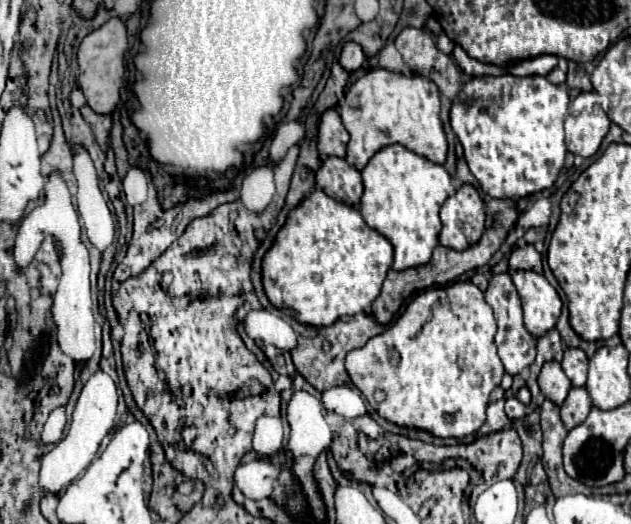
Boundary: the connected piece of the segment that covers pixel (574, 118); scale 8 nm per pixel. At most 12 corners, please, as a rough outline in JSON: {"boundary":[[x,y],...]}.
{"boundary":[[580,92],[564,128],[572,154],[594,156],[610,128],[596,92]]}

